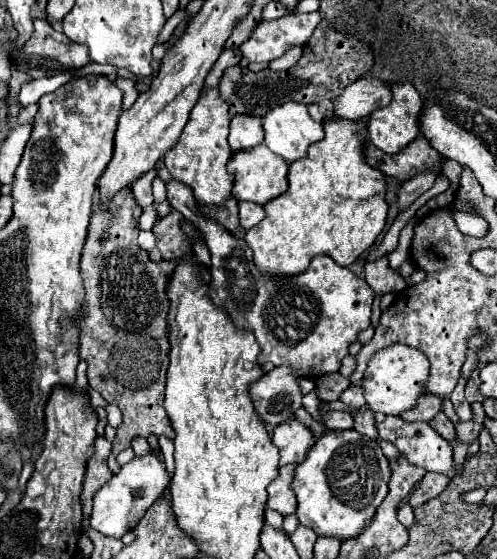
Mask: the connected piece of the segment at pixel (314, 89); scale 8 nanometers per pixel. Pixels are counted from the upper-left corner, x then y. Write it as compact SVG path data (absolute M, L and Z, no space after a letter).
M321 22L307 46L303 46L303 56L301 60L285 70L285 72L273 72L273 70L261 70L261 72L251 72L243 70L239 66L227 68L223 72L219 90L221 98L227 98L229 104L229 114L251 114L251 116L265 116L267 110L273 110L279 106L279 102L303 102L303 104L313 104L313 102L323 102L327 98L337 98L351 82L361 78L369 68L373 66L373 54L363 46L357 38L339 34L327 26L327 22Z

